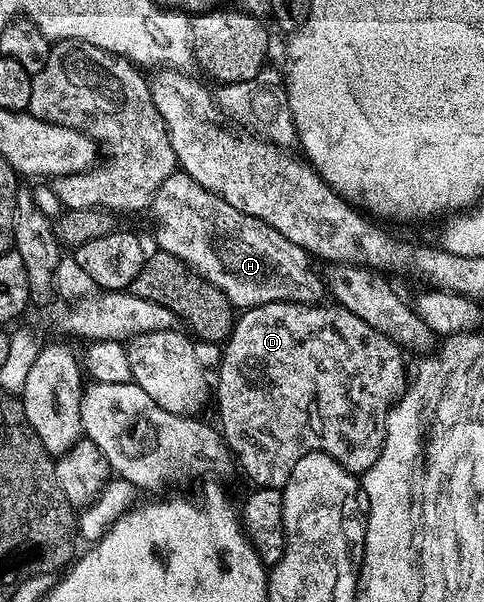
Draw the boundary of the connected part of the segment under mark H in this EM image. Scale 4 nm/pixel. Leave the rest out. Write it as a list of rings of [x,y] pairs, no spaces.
[[[181,169],[165,180],[152,199],[149,211],[155,214],[159,225],[155,233],[158,250],[173,253],[173,257],[185,261],[198,275],[205,277],[205,281],[217,285],[217,289],[221,289],[236,308],[246,309],[262,303],[315,303],[318,295],[324,294],[324,280],[315,276],[311,269],[313,261],[307,252],[293,245],[293,241],[281,237],[281,233],[265,225],[265,221],[249,217],[241,213],[241,209],[233,209],[229,201],[209,193],[209,189],[197,185],[197,181]]]

